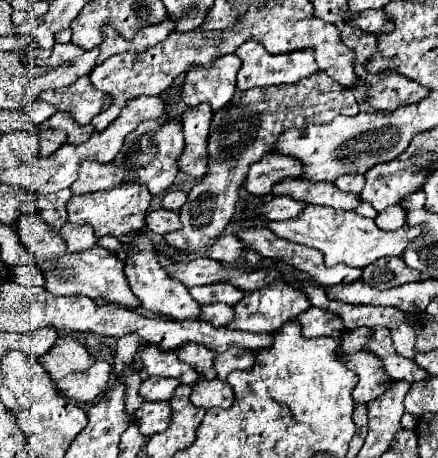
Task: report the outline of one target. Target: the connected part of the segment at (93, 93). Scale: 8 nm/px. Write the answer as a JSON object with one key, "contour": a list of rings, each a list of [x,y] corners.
{"contour":[[[84,76],[78,78],[72,86],[42,92],[40,100],[56,106],[58,110],[70,112],[74,120],[80,124],[90,124],[92,118],[102,112],[102,106],[106,102],[106,92],[96,90],[90,84],[90,78]]]}

